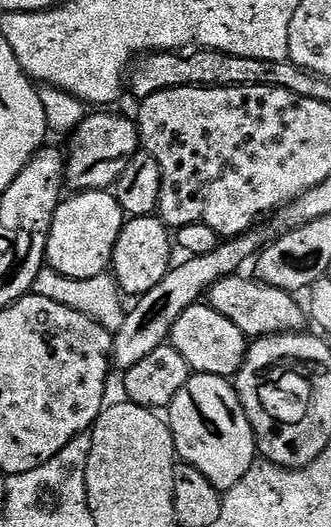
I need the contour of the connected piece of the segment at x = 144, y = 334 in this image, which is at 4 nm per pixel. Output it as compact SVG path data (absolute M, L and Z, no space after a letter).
M255 227L249 233L242 234L241 237L232 237L223 240L216 251L208 251L208 255L200 255L199 257L187 256L186 261L182 261L171 268L168 275L164 275L164 279L160 279L160 283L156 283L156 287L152 287L152 291L143 293L141 297L133 302L132 308L127 312L124 323L120 327L120 331L114 334L114 355L112 365L115 370L125 371L136 367L136 363L140 363L140 359L144 359L144 355L152 355L152 351L156 351L156 347L167 344L170 336L170 328L176 323L176 319L180 319L180 315L184 315L184 311L188 307L199 304L203 300L204 294L212 288L218 280L224 279L226 276L237 274L242 268L241 265L246 260L249 262L267 244L268 236L262 230L262 227Z

